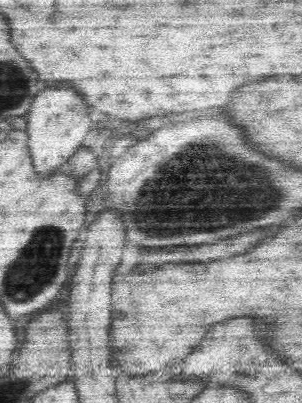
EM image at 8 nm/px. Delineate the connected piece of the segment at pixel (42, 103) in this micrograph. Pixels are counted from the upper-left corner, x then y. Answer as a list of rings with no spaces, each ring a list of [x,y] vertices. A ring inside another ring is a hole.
[[[52,88],[42,90],[30,110],[26,120],[26,134],[28,134],[28,149],[32,156],[32,170],[40,178],[58,176],[64,163],[78,150],[83,149],[84,138],[92,130],[92,120],[88,112],[84,112],[86,104],[74,90],[66,88]],[[80,108],[80,110],[78,110]]]

